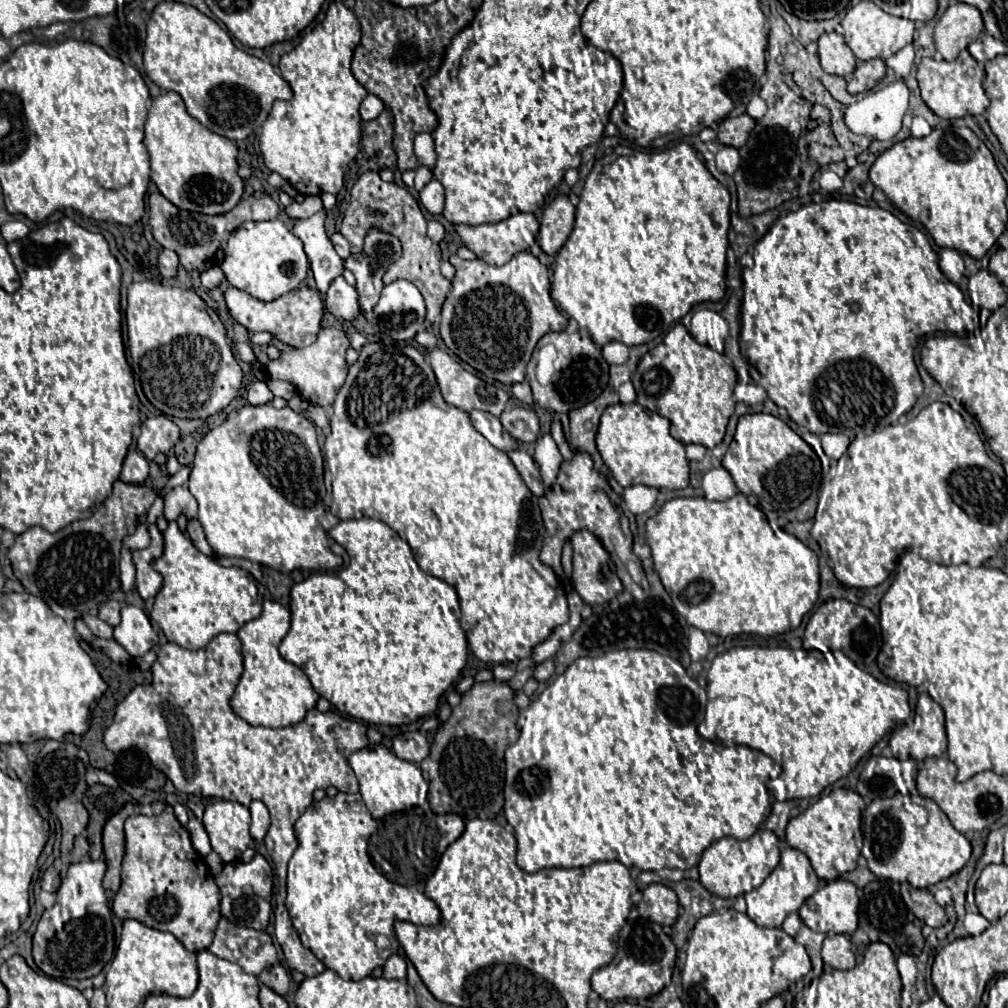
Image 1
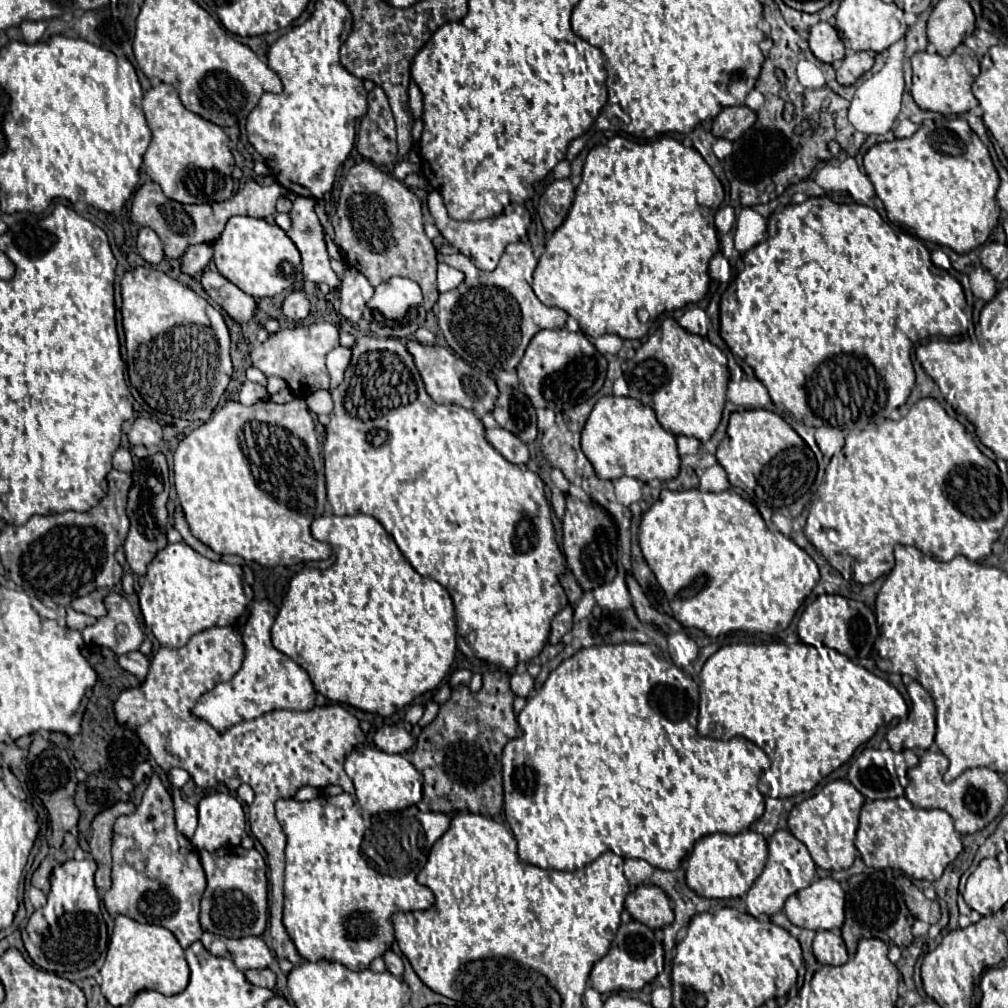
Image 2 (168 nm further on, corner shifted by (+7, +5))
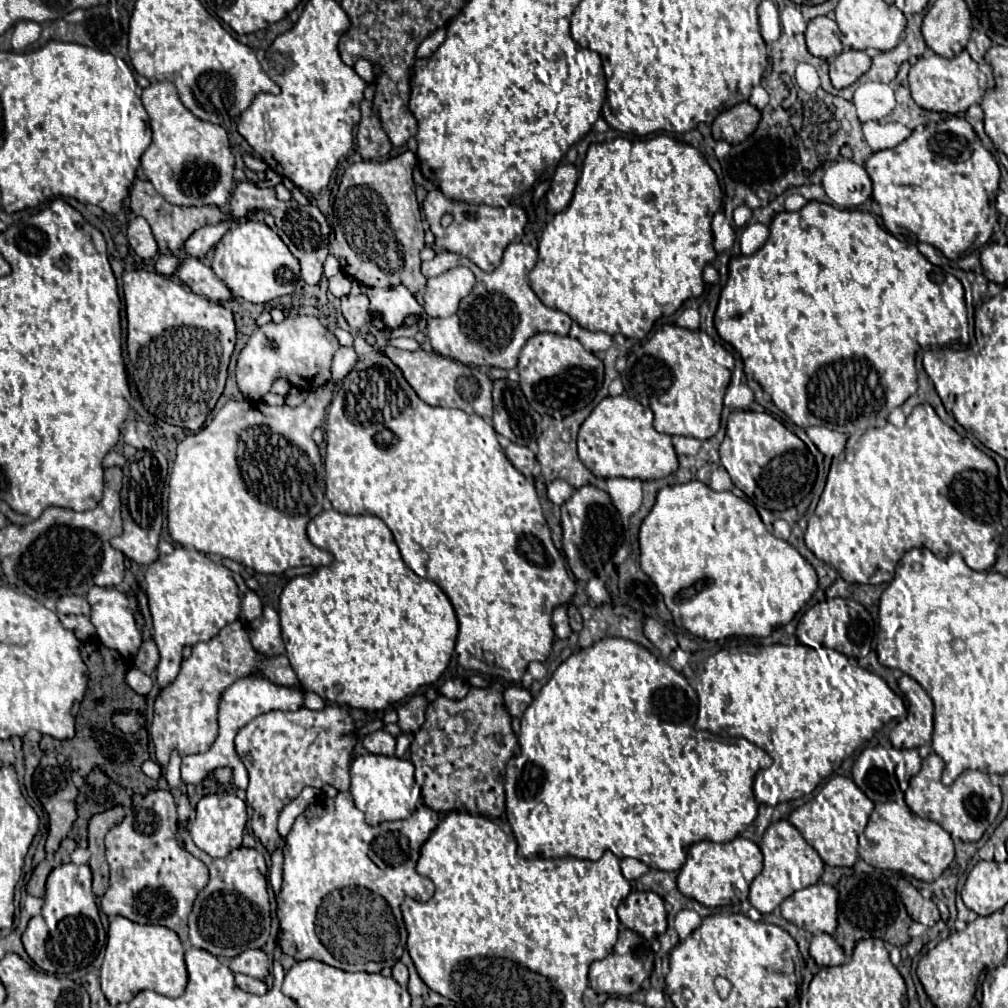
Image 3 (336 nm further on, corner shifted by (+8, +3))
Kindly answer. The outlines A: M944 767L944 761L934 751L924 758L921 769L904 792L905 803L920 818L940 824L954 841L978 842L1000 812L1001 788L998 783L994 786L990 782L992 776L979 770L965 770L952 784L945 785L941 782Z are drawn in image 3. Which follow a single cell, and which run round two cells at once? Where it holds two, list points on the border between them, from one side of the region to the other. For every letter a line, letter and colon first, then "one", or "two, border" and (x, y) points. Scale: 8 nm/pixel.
A: one

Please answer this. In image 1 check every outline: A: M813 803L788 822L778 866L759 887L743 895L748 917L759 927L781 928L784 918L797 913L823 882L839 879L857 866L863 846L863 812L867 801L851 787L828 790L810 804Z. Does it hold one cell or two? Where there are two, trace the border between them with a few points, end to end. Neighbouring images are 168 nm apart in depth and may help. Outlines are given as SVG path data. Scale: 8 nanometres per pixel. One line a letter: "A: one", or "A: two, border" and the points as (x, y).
A: two, border (785, 845), (801, 850), (807, 856), (815, 874), (822, 882)

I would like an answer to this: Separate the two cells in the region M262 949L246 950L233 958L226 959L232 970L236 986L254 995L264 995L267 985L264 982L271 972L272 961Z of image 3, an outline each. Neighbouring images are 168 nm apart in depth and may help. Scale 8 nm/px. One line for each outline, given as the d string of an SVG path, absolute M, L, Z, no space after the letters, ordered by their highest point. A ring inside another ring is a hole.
M262 949L246 950L239 956L226 959L226 963L233 973L246 974L264 981L272 969L272 961L266 955Z
M235 973L234 980L236 986L254 995L264 995L267 992L267 985L263 980L257 980L257 978L252 978L246 976L246 974Z

